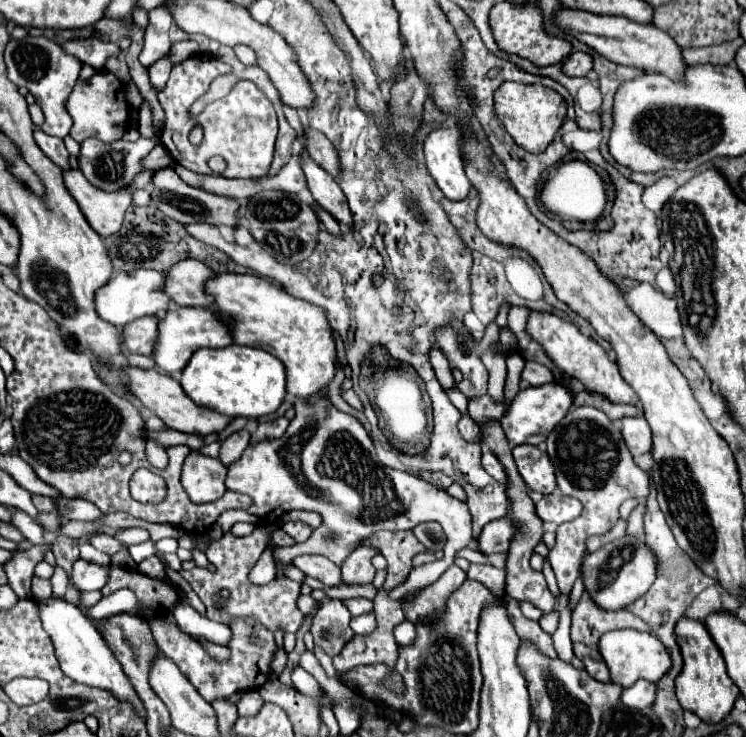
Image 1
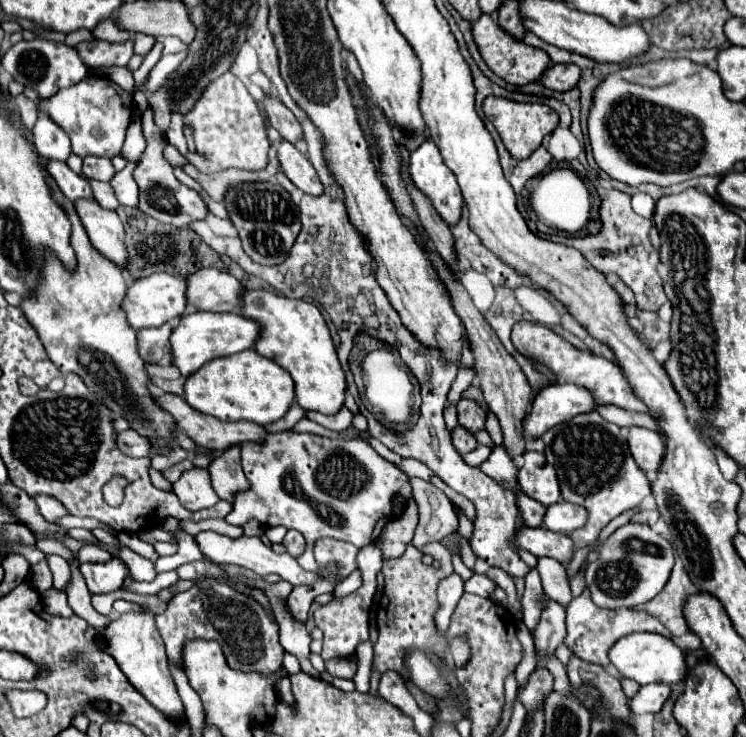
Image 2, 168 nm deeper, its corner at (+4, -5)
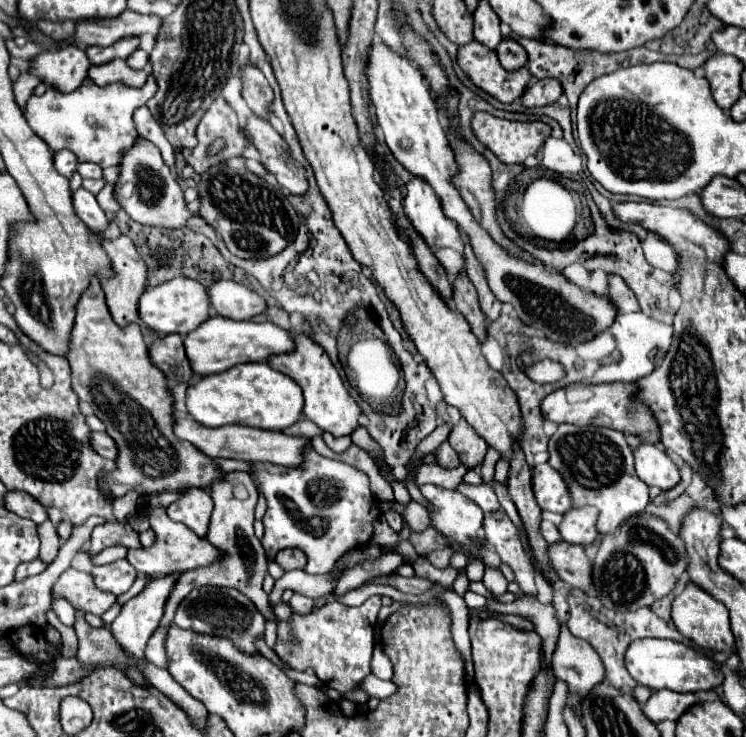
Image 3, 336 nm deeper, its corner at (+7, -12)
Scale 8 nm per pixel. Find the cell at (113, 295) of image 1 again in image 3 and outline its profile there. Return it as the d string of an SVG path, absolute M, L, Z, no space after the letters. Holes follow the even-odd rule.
M174 278L156 288L148 288L140 298L138 312L140 312L140 318L160 336L166 336L172 332L186 336L188 332L192 332L212 316L212 304L208 300L208 288L204 284L192 278Z

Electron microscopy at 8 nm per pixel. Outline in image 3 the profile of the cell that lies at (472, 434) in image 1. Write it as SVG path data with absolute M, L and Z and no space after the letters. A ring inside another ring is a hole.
M442 442L442 444L438 446L434 458L436 458L436 464L442 466L442 468L456 468L456 466L460 464L456 452L452 450L452 446L450 446L448 442Z

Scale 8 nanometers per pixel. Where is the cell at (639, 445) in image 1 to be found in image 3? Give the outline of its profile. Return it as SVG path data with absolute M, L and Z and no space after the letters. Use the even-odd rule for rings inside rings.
M640 444L634 452L636 476L648 486L670 490L680 482L680 470L660 444Z

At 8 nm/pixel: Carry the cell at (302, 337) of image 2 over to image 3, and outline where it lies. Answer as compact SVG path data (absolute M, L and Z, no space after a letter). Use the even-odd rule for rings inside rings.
M292 332L292 336L296 342L296 350L290 354L272 356L272 360L268 360L268 364L300 384L300 388L304 392L304 416L308 420L312 420L318 428L322 428L324 432L330 432L336 438L350 436L360 426L358 424L358 418L362 416L360 406L344 388L344 382L342 382L338 370L334 368L334 364L330 362L328 354L324 352L324 348L314 344L314 340L310 340L304 334Z

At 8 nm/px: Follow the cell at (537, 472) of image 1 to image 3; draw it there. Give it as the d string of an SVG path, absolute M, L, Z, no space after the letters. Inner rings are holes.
M538 464L534 468L532 488L542 510L564 514L572 508L568 486L560 472L554 470L550 464Z

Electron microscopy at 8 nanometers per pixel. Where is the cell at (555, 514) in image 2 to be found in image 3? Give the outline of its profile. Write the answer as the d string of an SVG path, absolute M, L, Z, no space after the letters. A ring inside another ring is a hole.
M592 506L568 510L564 514L562 524L558 526L562 540L566 540L570 544L582 544L582 546L594 544L598 538L596 518L598 518L598 512Z

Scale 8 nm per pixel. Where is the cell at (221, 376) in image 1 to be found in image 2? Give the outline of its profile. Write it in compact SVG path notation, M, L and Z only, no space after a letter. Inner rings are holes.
M253 349L209 361L185 381L185 401L193 409L213 415L221 421L253 421L257 425L273 423L287 413L293 397L291 375Z

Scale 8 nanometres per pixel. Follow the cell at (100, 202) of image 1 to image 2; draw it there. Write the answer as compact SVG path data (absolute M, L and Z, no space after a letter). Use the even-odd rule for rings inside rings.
M95 199L77 201L75 209L93 247L111 261L115 261L119 267L123 267L127 261L127 251L123 245L123 225L119 221L117 211L103 209Z

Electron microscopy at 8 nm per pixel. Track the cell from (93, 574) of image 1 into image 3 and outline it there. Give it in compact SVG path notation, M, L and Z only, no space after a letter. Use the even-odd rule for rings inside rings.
M116 560L112 564L94 566L92 576L100 590L120 596L130 590L134 580L138 578L138 572L136 568L132 568L132 564L128 564L128 560Z

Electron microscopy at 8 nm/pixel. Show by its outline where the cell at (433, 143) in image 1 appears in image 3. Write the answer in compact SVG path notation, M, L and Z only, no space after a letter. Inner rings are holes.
M410 180L408 182L408 194L402 200L404 206L404 214L410 220L410 224L414 226L414 230L424 238L426 246L432 250L432 254L436 256L436 260L442 264L442 268L446 270L448 276L460 276L466 274L466 264L464 264L464 240L460 236L458 226L448 220L440 208L438 196L432 192L430 184L424 180Z

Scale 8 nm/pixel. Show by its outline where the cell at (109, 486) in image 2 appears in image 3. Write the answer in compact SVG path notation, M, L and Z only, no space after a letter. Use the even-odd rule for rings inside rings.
M128 492L122 498L113 501L113 513L117 521L126 521L137 512L136 502L140 496L137 492Z

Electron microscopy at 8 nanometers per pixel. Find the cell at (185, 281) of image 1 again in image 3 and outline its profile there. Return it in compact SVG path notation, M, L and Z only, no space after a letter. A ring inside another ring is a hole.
M218 280L210 290L210 302L214 312L232 320L250 320L268 310L262 296L234 280Z

